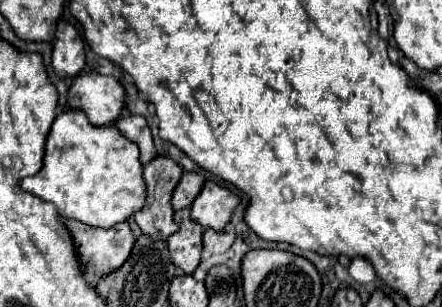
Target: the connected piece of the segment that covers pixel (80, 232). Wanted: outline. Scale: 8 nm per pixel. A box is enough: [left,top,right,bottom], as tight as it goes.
[65,220,135,286]

